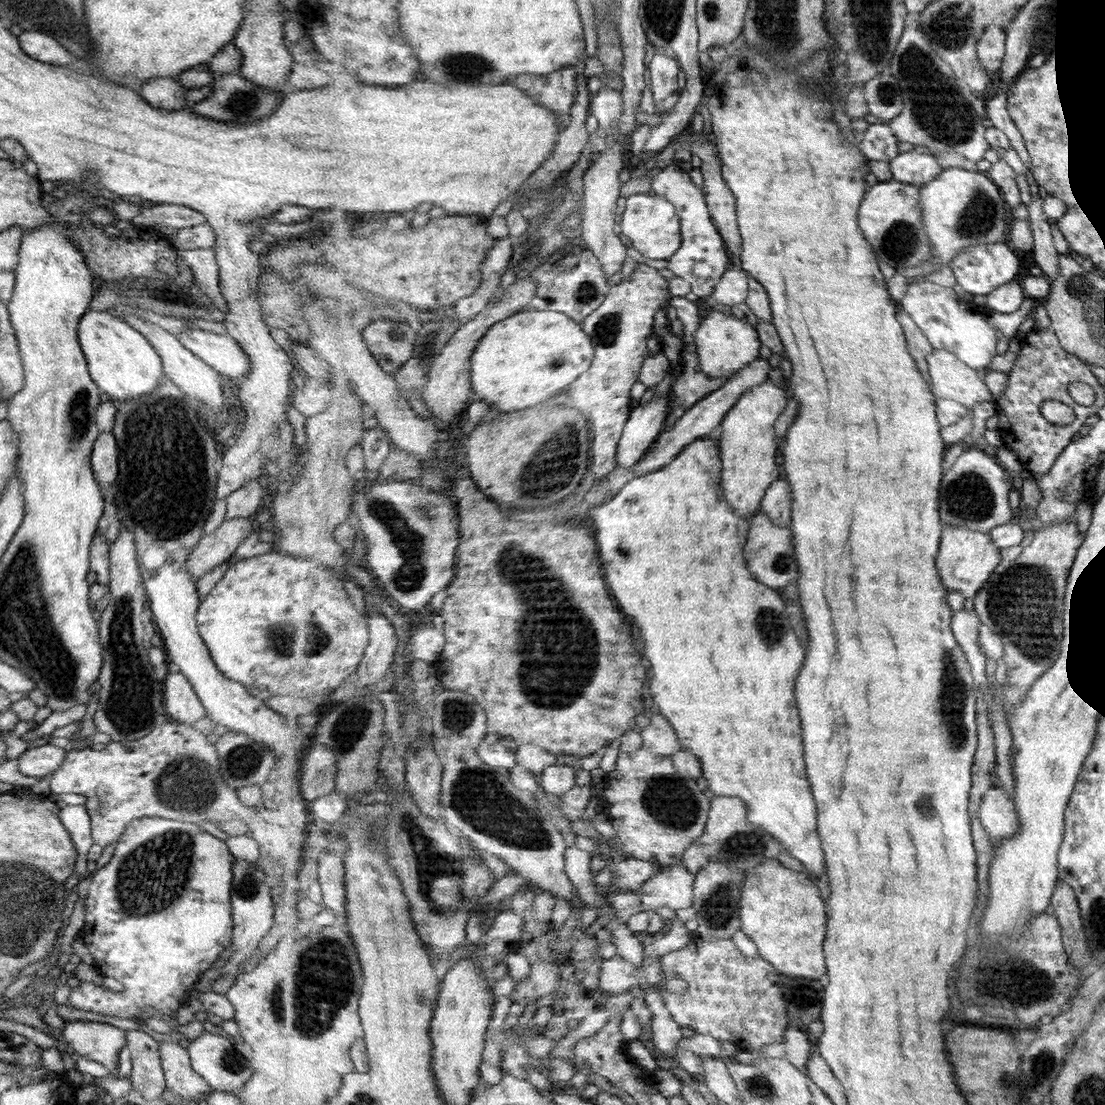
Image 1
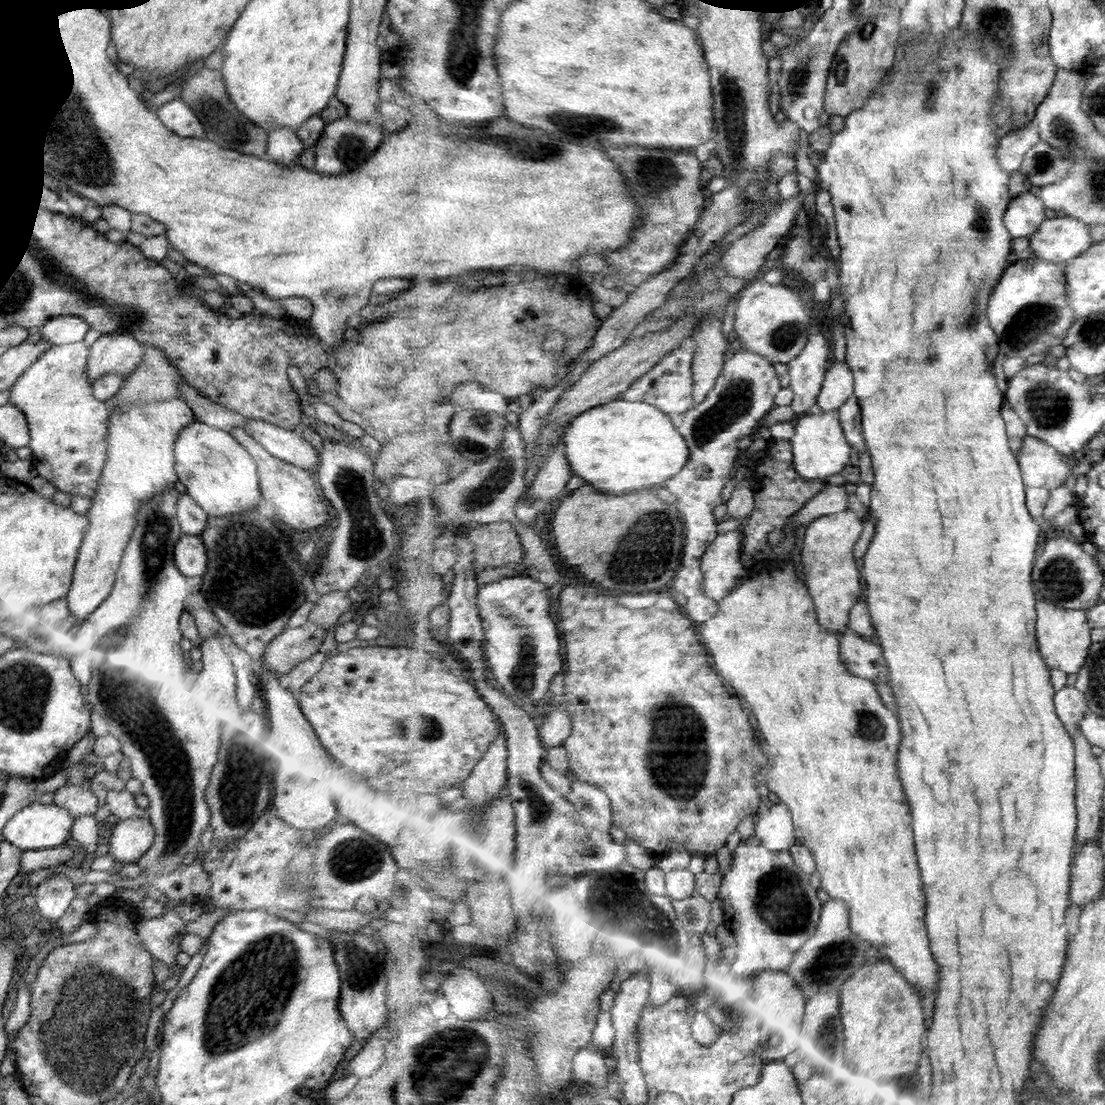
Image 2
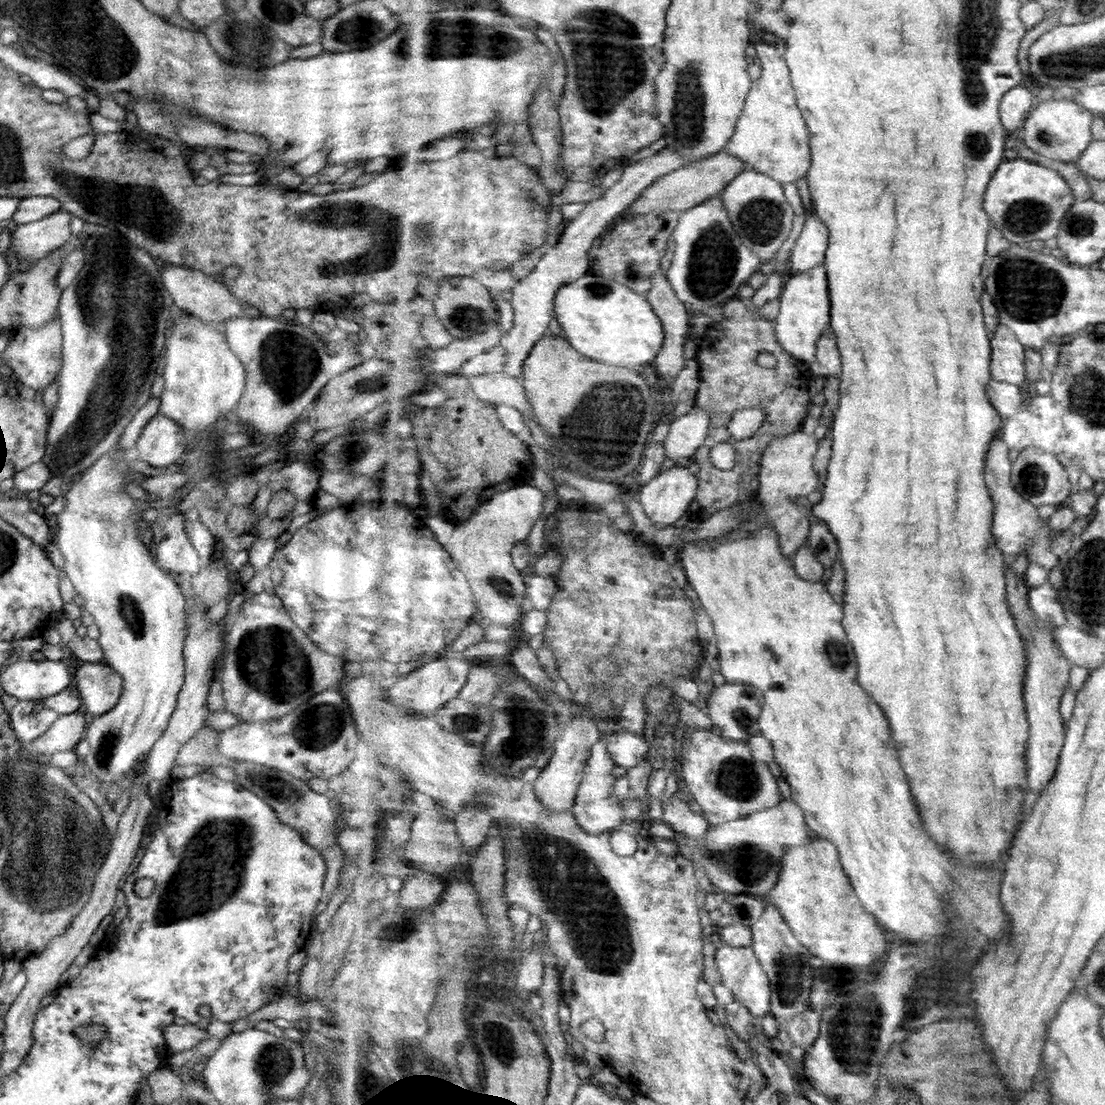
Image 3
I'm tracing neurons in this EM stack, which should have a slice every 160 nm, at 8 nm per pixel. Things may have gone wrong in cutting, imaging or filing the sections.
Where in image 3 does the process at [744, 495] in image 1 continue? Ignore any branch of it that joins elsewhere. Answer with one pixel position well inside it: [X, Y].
[787, 474]

